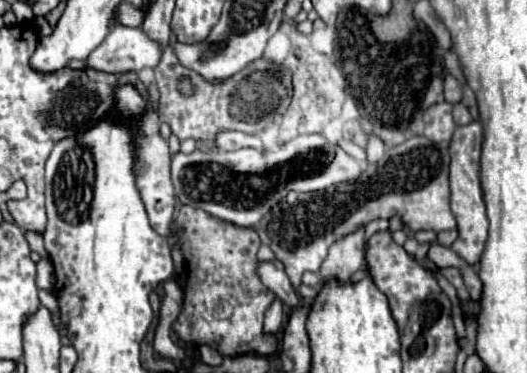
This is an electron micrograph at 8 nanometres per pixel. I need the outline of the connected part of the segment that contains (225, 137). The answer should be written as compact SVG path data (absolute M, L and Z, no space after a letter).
M218 131L216 147L224 149L224 151L234 151L234 149L242 149L242 147L264 149L260 139L256 139L254 135L246 135L242 131Z

